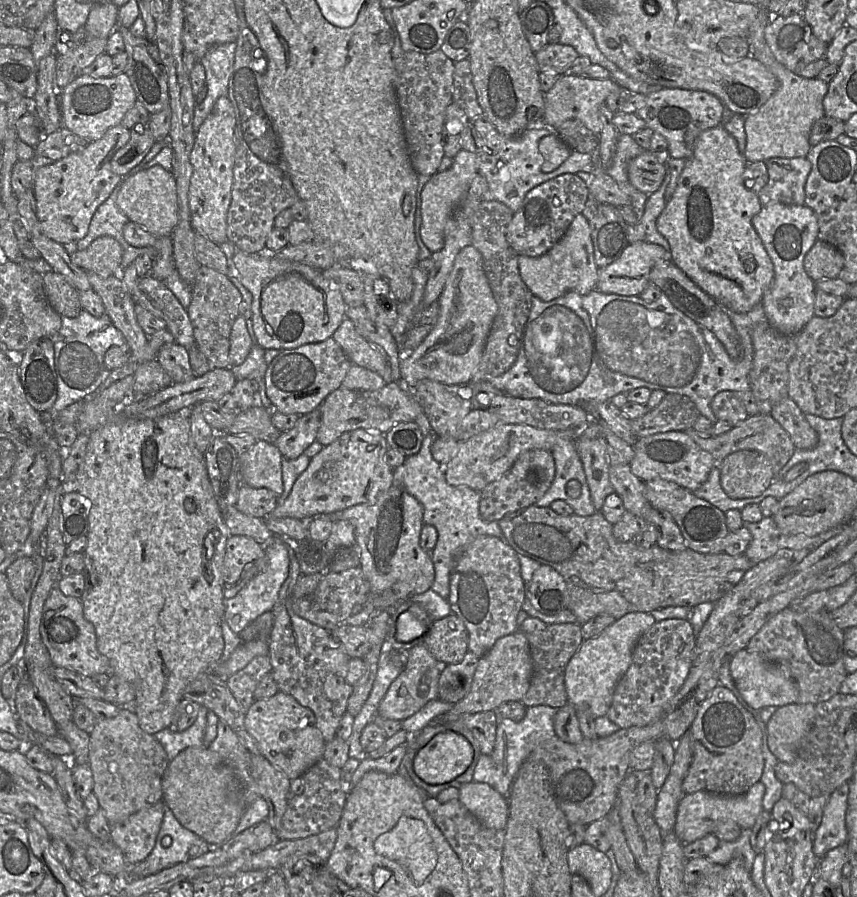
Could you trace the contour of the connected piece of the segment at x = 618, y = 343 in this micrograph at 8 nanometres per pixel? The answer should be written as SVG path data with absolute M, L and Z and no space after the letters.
M593 289L586 295L580 295L576 292L568 292L549 302L544 302L540 298L533 296L529 318L525 327L523 340L518 353L517 360L513 366L504 374L490 380L490 383L502 391L504 394L521 398L521 399L539 399L551 404L567 404L579 405L582 402L597 401L604 402L618 393L628 393L629 391L639 388L647 387L651 391L655 389L663 390L666 393L680 393L687 395L695 403L701 415L709 419L713 424L717 418L711 409L711 402L714 396L723 390L742 391L750 389L749 372L752 368L754 349L752 345L752 330L758 323L766 321L762 303L759 303L754 308L746 313L737 313L724 306L722 309L728 314L734 328L736 329L743 347L743 358L740 361L733 360L725 350L723 344L717 339L715 334L696 323L685 314L676 309L669 301L668 297L661 292L659 298L652 302L645 302L640 296L622 296L617 294L605 294L598 289Z

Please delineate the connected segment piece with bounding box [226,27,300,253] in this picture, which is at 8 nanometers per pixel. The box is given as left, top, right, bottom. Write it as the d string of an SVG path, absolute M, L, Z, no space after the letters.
M249 27L241 29L227 89L235 111L236 153L226 233L228 241L246 253L268 252L266 241L274 229L275 217L300 200L290 178L281 136L267 109L262 92L263 77L253 68L253 60L263 58L263 55L258 56L261 50L254 32Z

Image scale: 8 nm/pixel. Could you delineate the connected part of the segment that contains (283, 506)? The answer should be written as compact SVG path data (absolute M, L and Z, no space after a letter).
M357 429L342 434L310 459L309 465L297 478L284 502L277 504L269 516L308 521L314 517L332 514L358 504L373 503L380 494L393 486L393 469L385 460L387 449L383 433Z

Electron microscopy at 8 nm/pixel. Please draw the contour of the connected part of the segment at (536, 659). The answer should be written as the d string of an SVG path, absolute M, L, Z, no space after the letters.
M577 623L552 624L542 631L525 633L525 635L530 647L533 675L530 686L521 701L526 707L546 705L559 709L568 703L564 684L565 669L584 641L581 625Z

